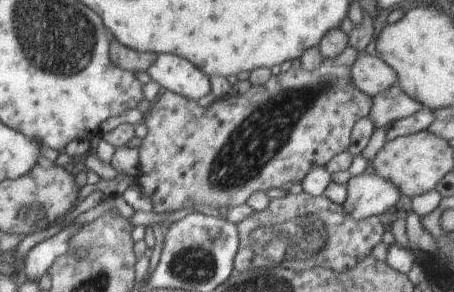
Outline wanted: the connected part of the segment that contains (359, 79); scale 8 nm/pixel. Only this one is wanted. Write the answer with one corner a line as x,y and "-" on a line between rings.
372,49
358,52
359,56
351,66
351,82
357,90
374,98
398,80
395,72
379,56
374,56

